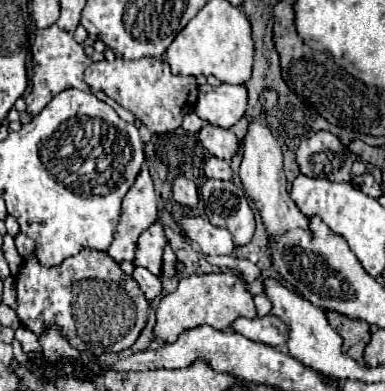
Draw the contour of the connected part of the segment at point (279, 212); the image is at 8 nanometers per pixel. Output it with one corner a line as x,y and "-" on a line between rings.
264,117
254,119
244,137
244,159
240,165
240,179
242,179
246,193
258,207
264,229
272,241
280,239
282,233
292,231
296,227
308,231
308,219
300,213
300,209
296,207
296,203
290,199
290,195
286,191
286,177
284,177
284,169
282,169
282,149
278,145
276,137
270,133

